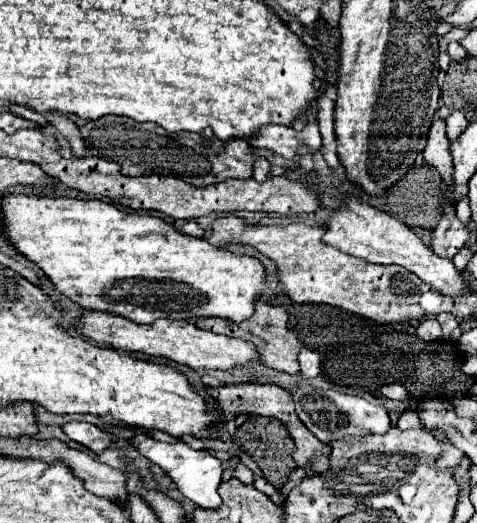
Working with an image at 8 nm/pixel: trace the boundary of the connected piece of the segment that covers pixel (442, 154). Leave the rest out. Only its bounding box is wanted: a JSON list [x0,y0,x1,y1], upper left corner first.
[424,119,452,183]

